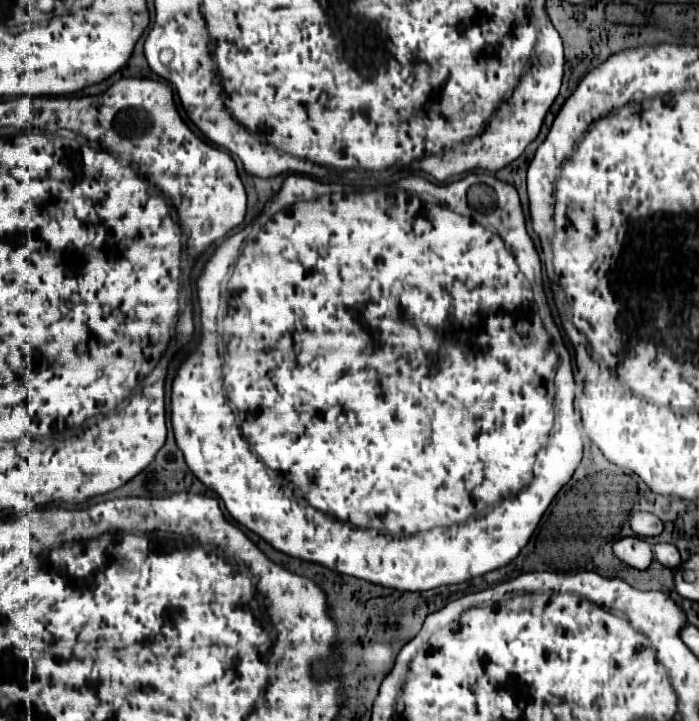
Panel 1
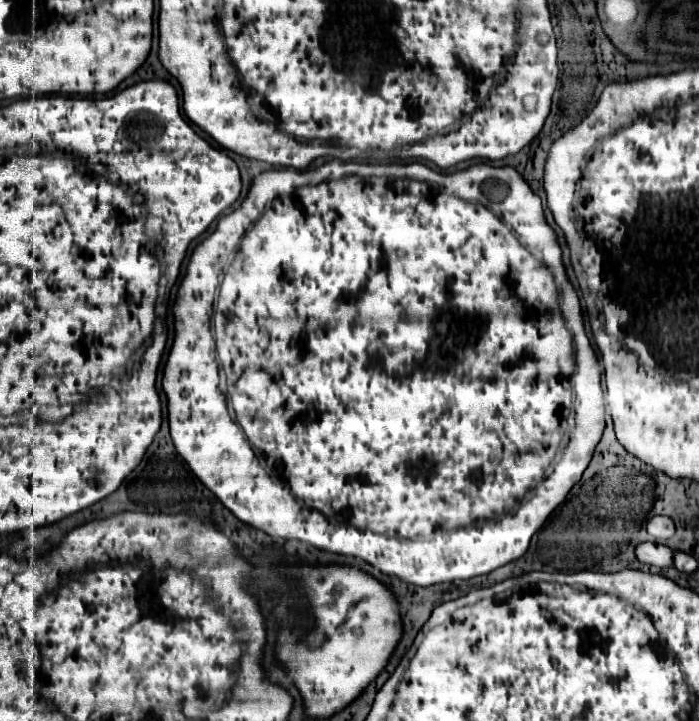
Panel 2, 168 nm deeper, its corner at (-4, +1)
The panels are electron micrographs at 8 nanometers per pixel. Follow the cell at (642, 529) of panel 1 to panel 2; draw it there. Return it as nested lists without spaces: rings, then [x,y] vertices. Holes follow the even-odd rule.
[[[652,517],[646,525],[648,533],[656,539],[670,539],[674,535],[674,521],[670,521],[670,517]]]

